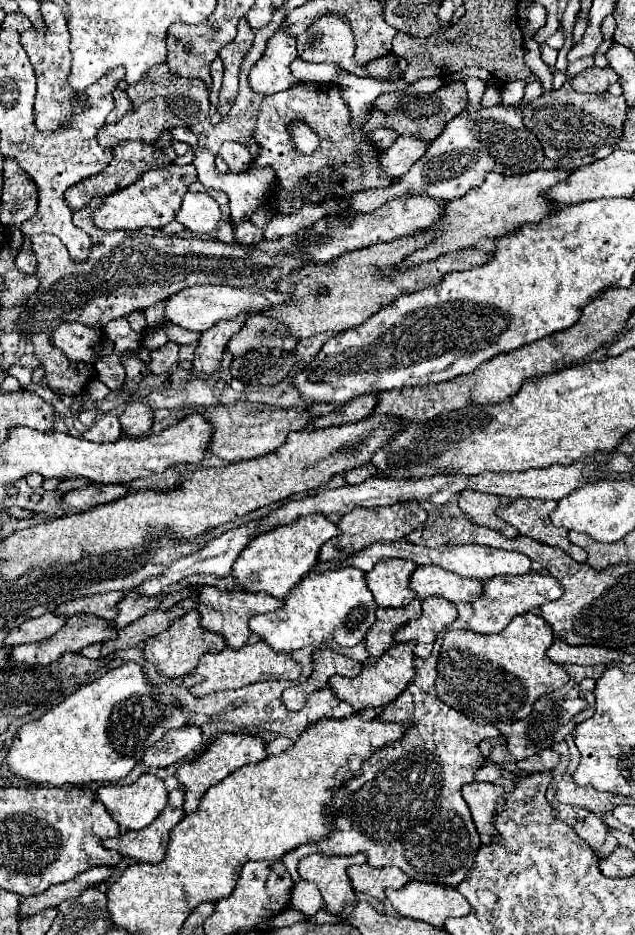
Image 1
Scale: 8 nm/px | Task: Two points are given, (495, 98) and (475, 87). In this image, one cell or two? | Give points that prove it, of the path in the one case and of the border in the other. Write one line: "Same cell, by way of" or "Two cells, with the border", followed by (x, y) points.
Two cells, with the border (477, 109), (480, 105), (480, 102), (482, 101), (484, 92), (486, 91), (487, 84)

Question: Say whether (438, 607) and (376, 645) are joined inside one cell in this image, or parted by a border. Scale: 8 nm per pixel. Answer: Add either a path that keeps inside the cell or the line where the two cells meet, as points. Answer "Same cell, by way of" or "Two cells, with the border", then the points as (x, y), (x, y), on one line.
Two cells, with the border (394, 644), (394, 636), (397, 629), (421, 617), (422, 600)

